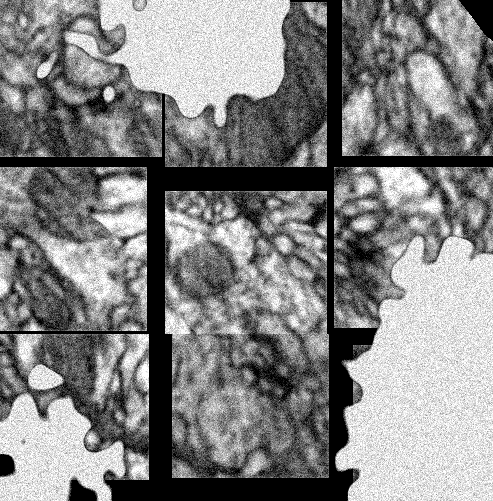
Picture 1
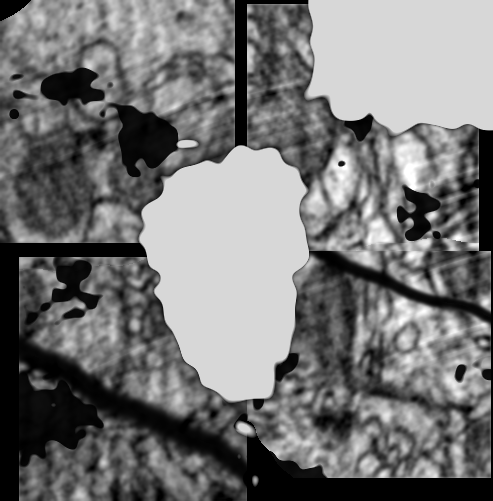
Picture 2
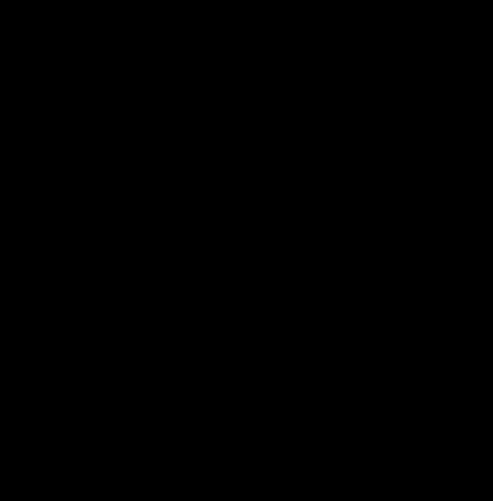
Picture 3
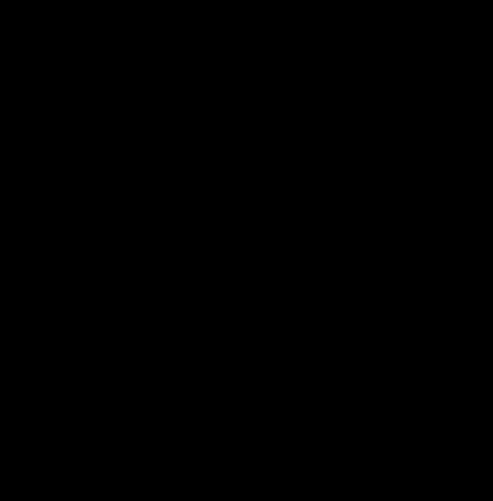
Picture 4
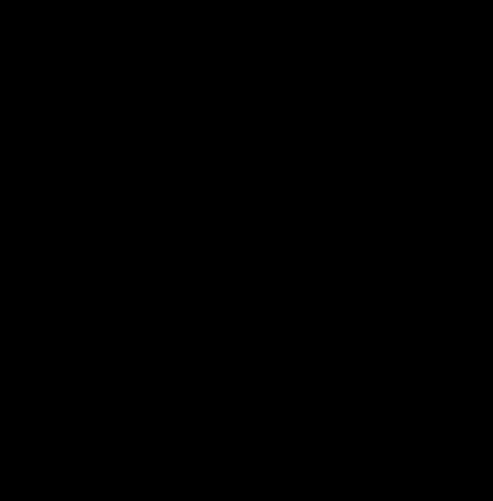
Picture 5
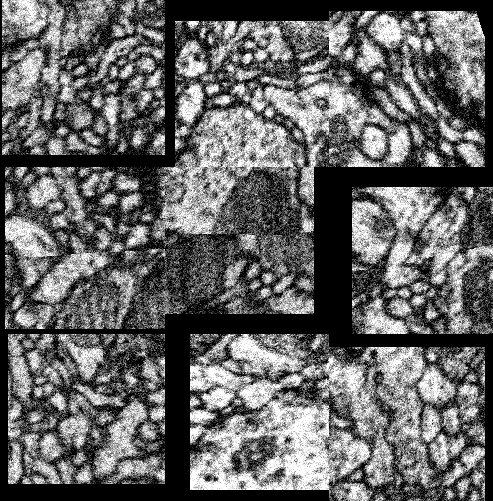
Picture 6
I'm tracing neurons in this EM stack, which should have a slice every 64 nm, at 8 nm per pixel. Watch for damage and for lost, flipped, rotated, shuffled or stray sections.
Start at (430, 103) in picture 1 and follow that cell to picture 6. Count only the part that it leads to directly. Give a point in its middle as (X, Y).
(35, 248)

